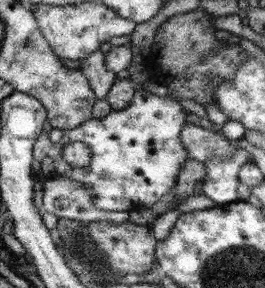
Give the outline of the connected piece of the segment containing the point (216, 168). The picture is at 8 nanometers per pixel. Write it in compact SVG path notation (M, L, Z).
M246 149L235 151L229 159L209 159L205 161L205 177L202 179L200 191L205 197L212 199L217 205L237 201L239 187L238 173L246 162L249 162Z

